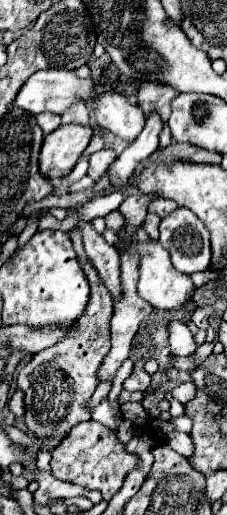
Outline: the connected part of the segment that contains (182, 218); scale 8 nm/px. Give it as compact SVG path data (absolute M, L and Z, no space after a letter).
M179 207L161 221L159 241L169 251L171 261L181 273L195 273L209 269L211 243L205 225L199 217Z

